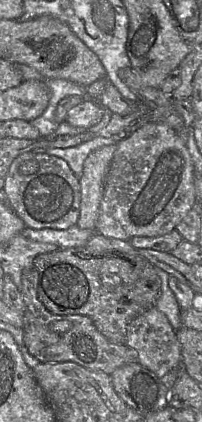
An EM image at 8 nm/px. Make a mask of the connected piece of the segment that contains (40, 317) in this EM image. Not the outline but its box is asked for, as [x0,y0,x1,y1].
[21,265,138,375]

